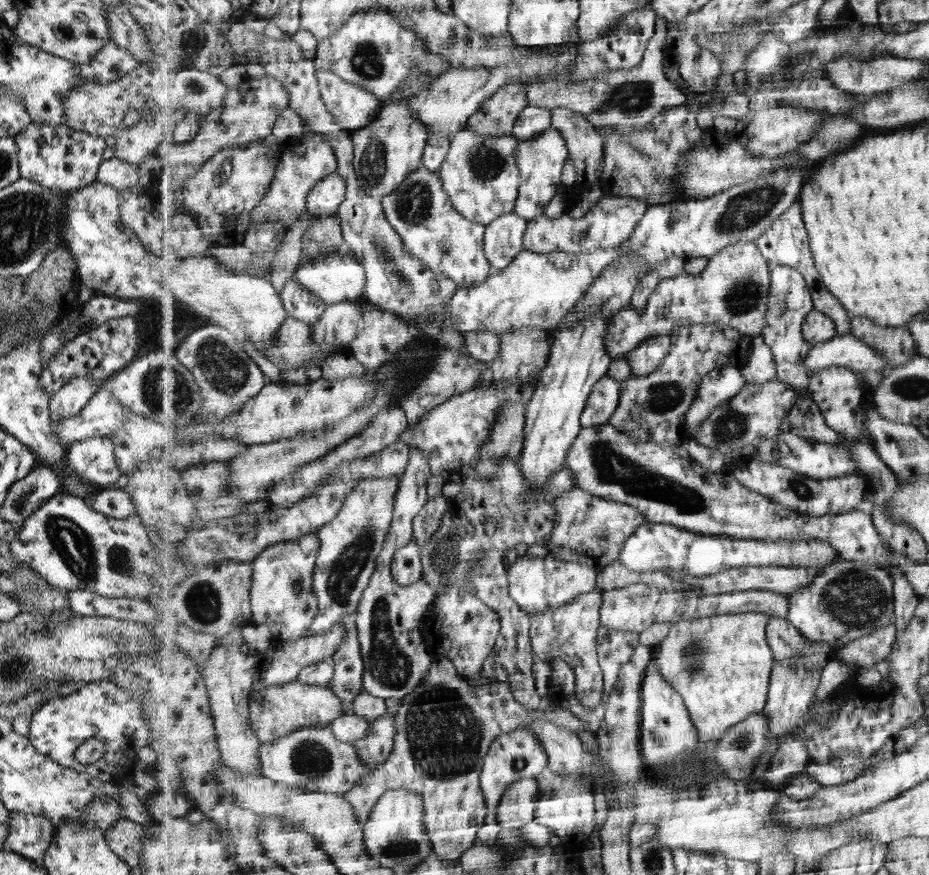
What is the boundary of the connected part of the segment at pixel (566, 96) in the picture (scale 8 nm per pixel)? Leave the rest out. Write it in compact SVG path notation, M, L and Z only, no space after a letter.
M658 18L656 25L656 33L650 40L641 65L628 71L616 70L612 75L604 72L599 74L599 78L581 84L561 85L557 78L551 81L525 80L528 86L529 106L546 108L550 111L567 108L584 114L586 119L598 128L605 140L613 131L625 134L633 129L644 129L665 109L687 104L687 96L678 91L676 84L668 79L663 65L663 58L669 52L666 42L668 42L670 23L665 18Z

